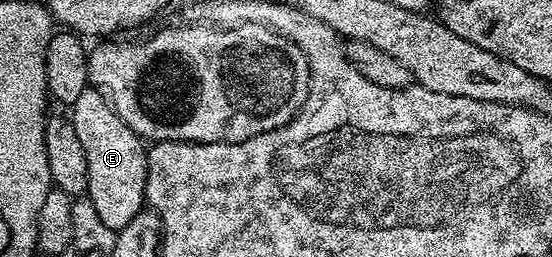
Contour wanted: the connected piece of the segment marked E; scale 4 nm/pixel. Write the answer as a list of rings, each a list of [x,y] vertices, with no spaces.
[[[87,88],[80,92],[72,107],[72,121],[76,136],[80,136],[80,144],[84,144],[84,156],[88,160],[85,197],[92,200],[92,208],[96,208],[96,216],[100,216],[100,224],[115,232],[122,230],[144,210],[147,147],[143,139],[132,132],[124,120],[120,120],[101,89]]]

